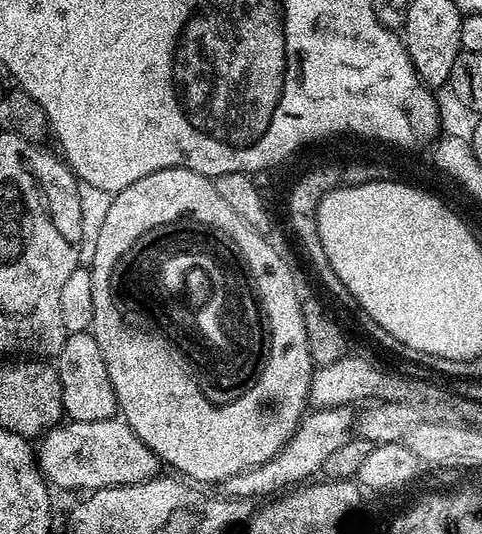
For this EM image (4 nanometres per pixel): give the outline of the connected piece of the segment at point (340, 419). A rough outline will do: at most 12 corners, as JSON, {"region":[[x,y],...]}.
{"region":[[350,406],[312,411],[281,451],[227,478],[255,500],[319,473],[349,441]]}

